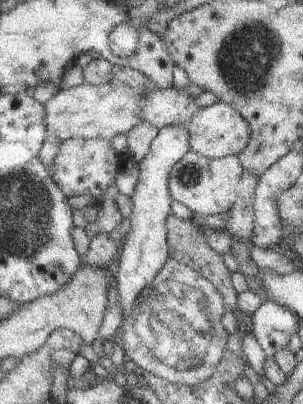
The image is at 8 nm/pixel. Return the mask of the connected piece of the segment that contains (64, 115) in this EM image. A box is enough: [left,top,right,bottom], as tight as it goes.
[46,82,159,142]

